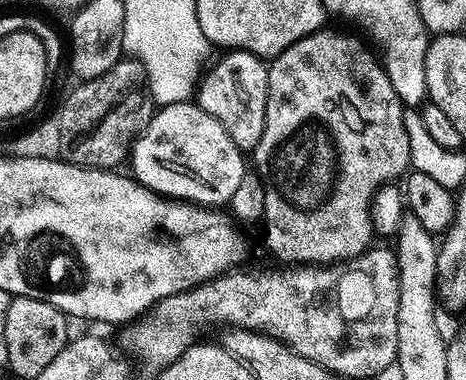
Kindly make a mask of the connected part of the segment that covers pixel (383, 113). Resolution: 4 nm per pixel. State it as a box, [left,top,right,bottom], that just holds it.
[252,29,411,264]

